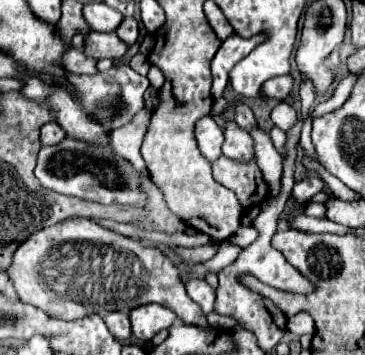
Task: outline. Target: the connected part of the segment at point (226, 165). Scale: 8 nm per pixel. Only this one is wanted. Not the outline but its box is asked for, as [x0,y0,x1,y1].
[212,157,268,209]

